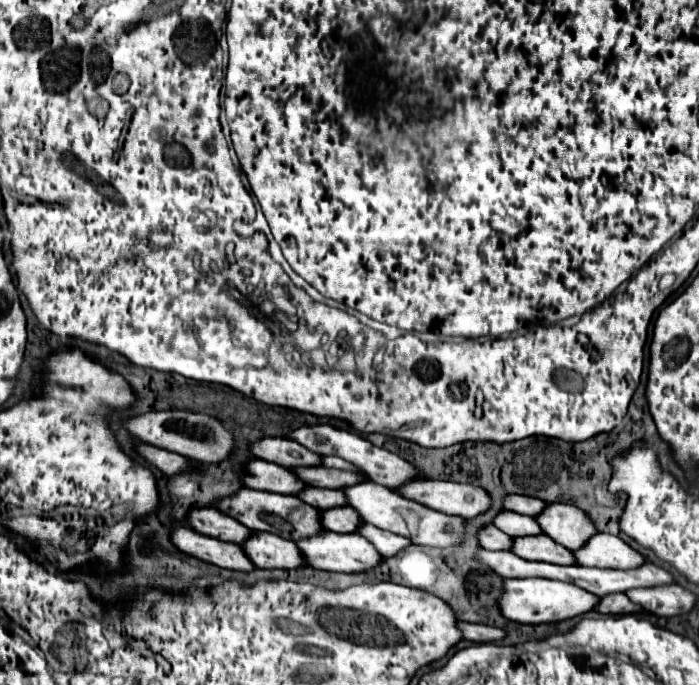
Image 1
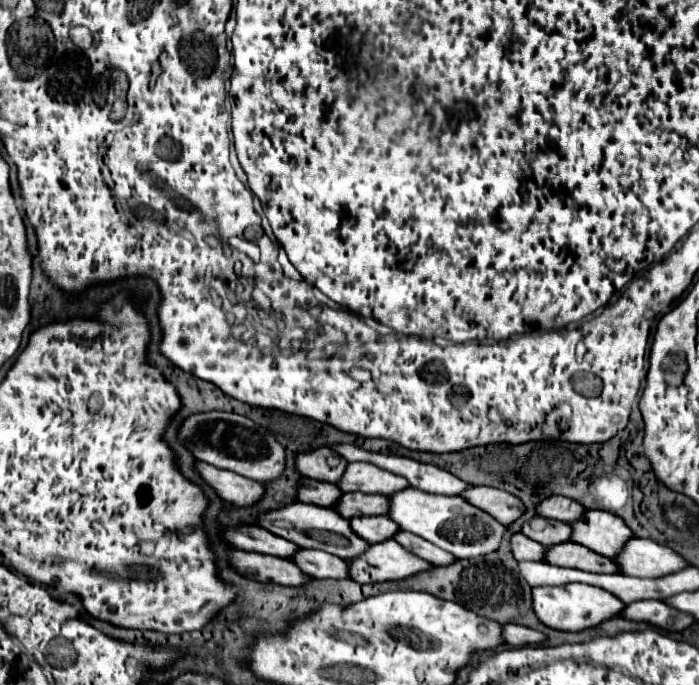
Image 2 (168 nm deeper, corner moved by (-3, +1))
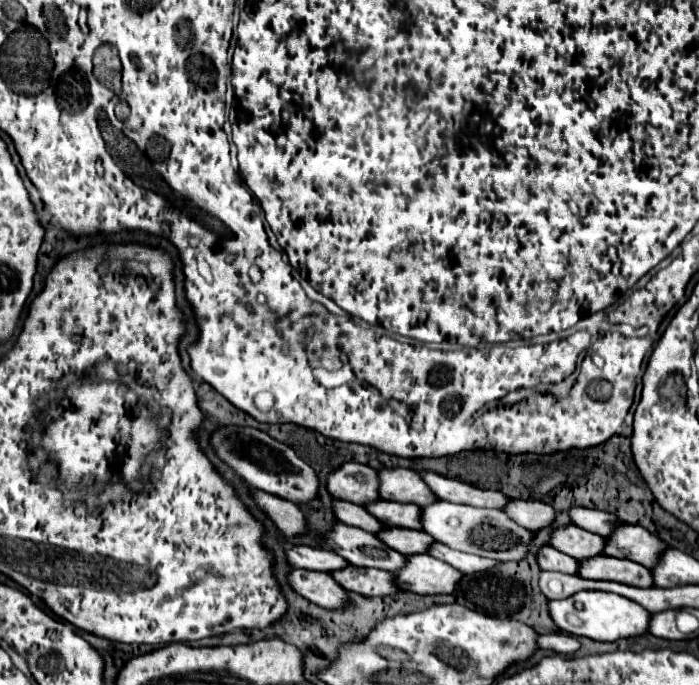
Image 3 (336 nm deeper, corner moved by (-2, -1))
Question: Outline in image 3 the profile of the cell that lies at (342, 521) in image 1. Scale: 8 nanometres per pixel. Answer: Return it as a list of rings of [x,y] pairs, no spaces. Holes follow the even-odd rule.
[[[384,527],[384,531],[378,531],[376,537],[396,549],[402,555],[414,555],[414,553],[426,553],[430,543],[434,541],[430,535],[424,535],[424,531],[416,529],[402,529],[402,527]]]

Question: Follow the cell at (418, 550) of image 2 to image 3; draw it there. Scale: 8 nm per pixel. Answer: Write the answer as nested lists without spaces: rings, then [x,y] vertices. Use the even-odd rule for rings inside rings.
[[[434,543],[430,547],[430,555],[452,565],[454,569],[458,569],[460,573],[476,573],[476,571],[484,571],[488,567],[492,567],[492,563],[498,563],[494,559],[484,559],[478,555],[470,555],[470,553],[462,553],[462,551],[454,551],[442,543]]]

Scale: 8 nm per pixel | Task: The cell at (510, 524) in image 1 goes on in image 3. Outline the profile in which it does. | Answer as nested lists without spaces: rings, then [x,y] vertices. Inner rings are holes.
[[[570,523],[564,527],[552,529],[550,545],[574,559],[588,559],[602,553],[600,547],[604,547],[604,537],[584,531]]]

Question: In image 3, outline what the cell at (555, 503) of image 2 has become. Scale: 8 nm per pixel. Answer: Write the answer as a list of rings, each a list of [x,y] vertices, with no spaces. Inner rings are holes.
[[[570,507],[568,509],[568,517],[574,525],[598,533],[598,535],[608,535],[608,531],[612,531],[612,527],[616,527],[616,523],[620,519],[616,519],[616,515],[606,513],[606,511],[598,511],[598,509],[586,509],[586,507]]]

